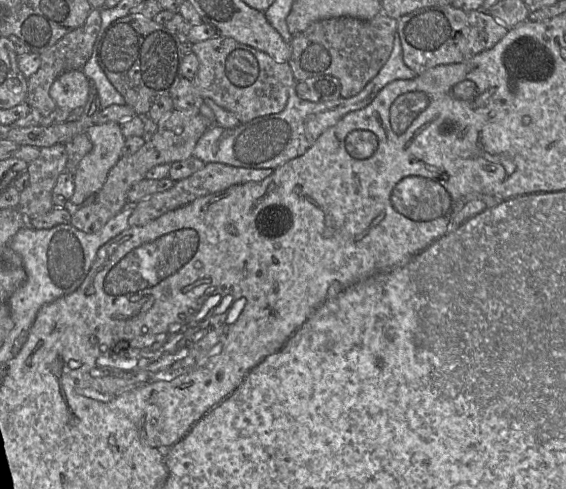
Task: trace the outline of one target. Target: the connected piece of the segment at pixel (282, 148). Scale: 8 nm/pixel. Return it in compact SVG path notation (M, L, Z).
M396 32L393 50L388 61L357 95L315 103L301 99L296 92L296 87L290 88L287 104L281 112L261 116L247 123L240 123L235 128L223 128L212 124L198 140L192 154L205 164L217 162L236 167L275 169L306 153L323 132L334 126L346 114L368 106L380 90L390 82L413 79L416 76L417 74L403 61L402 45L398 32Z

